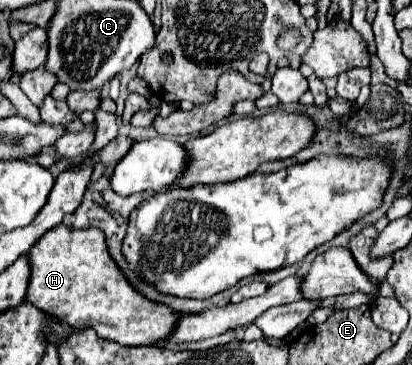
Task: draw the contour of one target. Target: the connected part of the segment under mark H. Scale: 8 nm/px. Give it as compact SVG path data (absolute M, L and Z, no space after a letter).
M59 224L31 248L29 260L31 280L25 298L53 318L65 320L71 328L91 326L99 338L123 346L141 346L165 344L179 322L179 312L149 300L131 286L111 258L105 234L99 228L69 230L65 224Z

